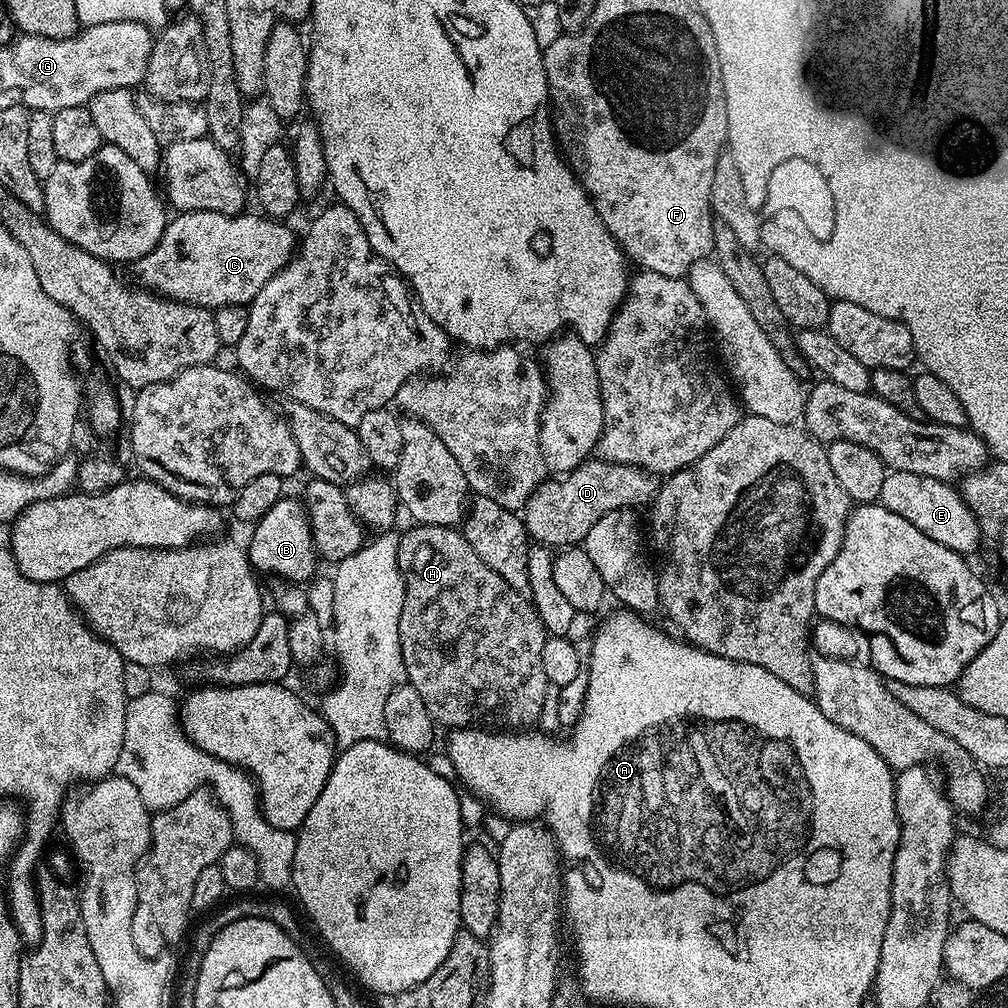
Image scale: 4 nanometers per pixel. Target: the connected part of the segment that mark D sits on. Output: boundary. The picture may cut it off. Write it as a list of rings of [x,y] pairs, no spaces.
[[[589,458],[574,470],[557,475],[555,478],[545,478],[540,483],[523,506],[524,529],[537,545],[547,546],[553,550],[563,550],[569,546],[579,545],[587,538],[587,534],[603,515],[619,508],[631,509],[637,506],[636,504],[647,505],[658,491],[657,481],[652,480],[655,479],[642,468],[606,462],[599,458]]]

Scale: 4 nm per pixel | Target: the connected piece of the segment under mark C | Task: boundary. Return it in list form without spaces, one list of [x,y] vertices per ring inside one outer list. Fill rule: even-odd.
[[[181,212],[173,215],[164,225],[158,246],[154,246],[150,254],[134,261],[135,279],[157,296],[165,296],[167,300],[177,300],[183,304],[197,304],[209,310],[251,304],[268,279],[288,265],[298,247],[298,236],[284,225],[287,223],[279,219],[263,214],[248,215],[227,216],[217,212]]]

